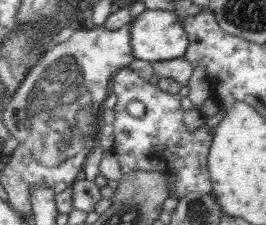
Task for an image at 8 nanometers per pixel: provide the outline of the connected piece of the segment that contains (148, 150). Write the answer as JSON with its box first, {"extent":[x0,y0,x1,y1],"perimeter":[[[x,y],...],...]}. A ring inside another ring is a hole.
{"extent":[112,67,213,201],"perimeter":[[[128,67],[118,70],[112,83],[112,94],[116,94],[118,102],[115,106],[114,113],[116,120],[113,123],[113,148],[112,153],[116,157],[122,173],[130,173],[130,171],[158,171],[167,179],[172,181],[172,188],[169,188],[169,193],[172,193],[178,201],[188,195],[188,193],[204,193],[211,194],[212,182],[208,173],[207,158],[213,141],[213,129],[204,126],[196,132],[189,132],[184,124],[184,109],[181,107],[181,96],[170,95],[161,91],[157,85],[151,85],[145,82],[139,75]],[[131,101],[140,101],[146,108],[144,117],[131,117],[127,113],[127,105]]]}

